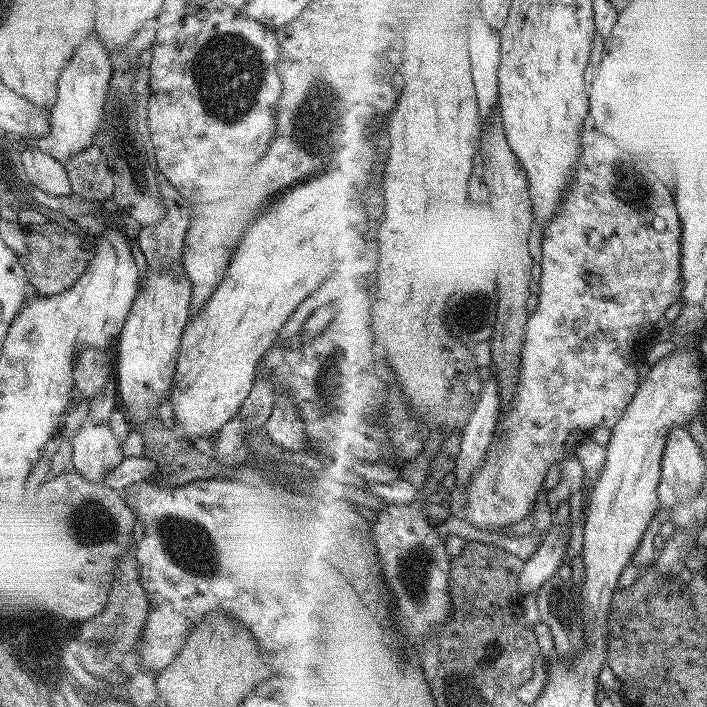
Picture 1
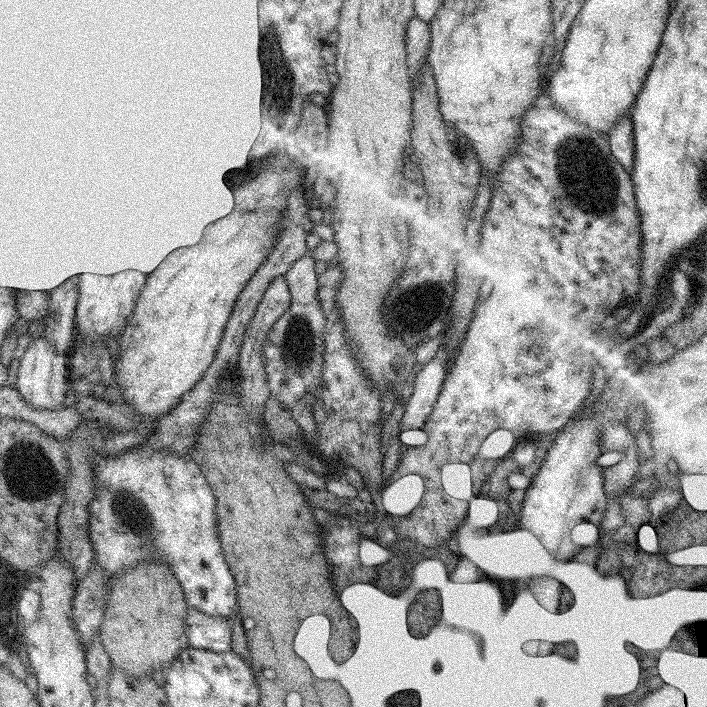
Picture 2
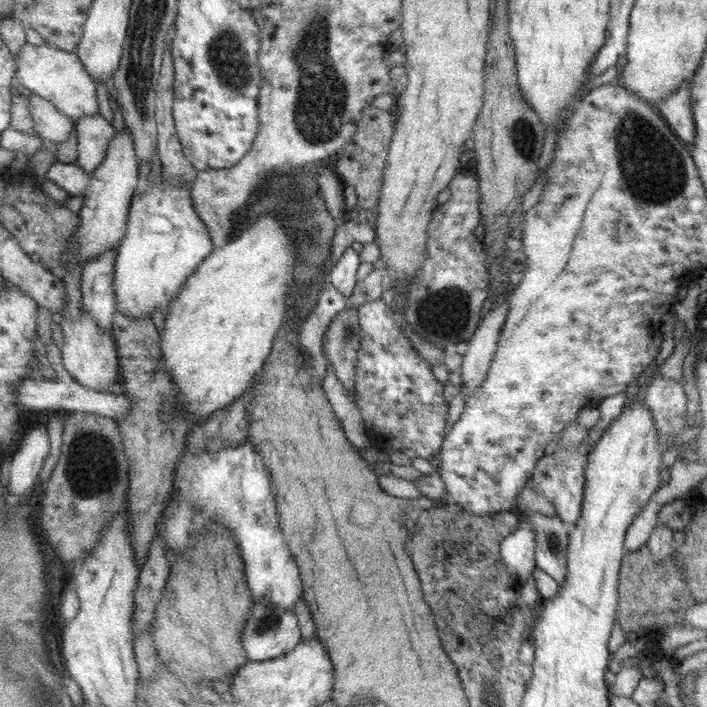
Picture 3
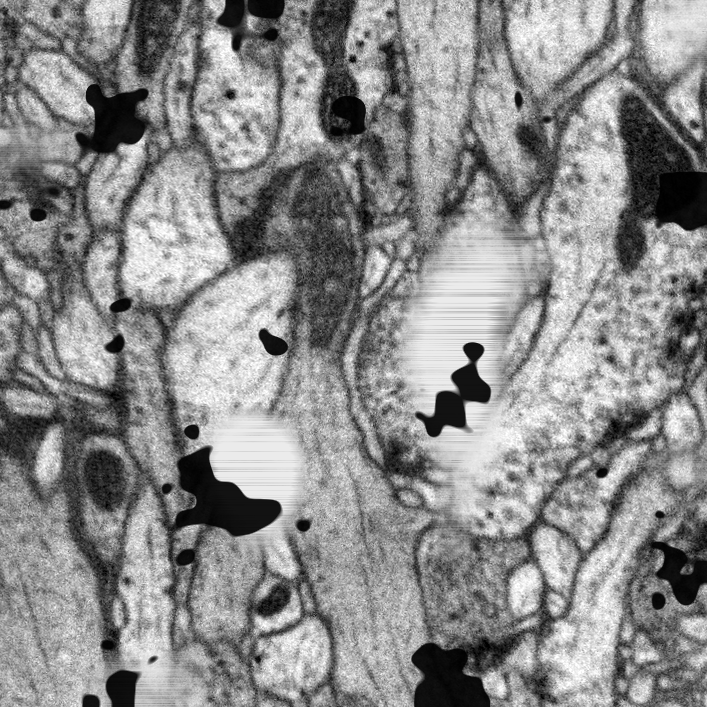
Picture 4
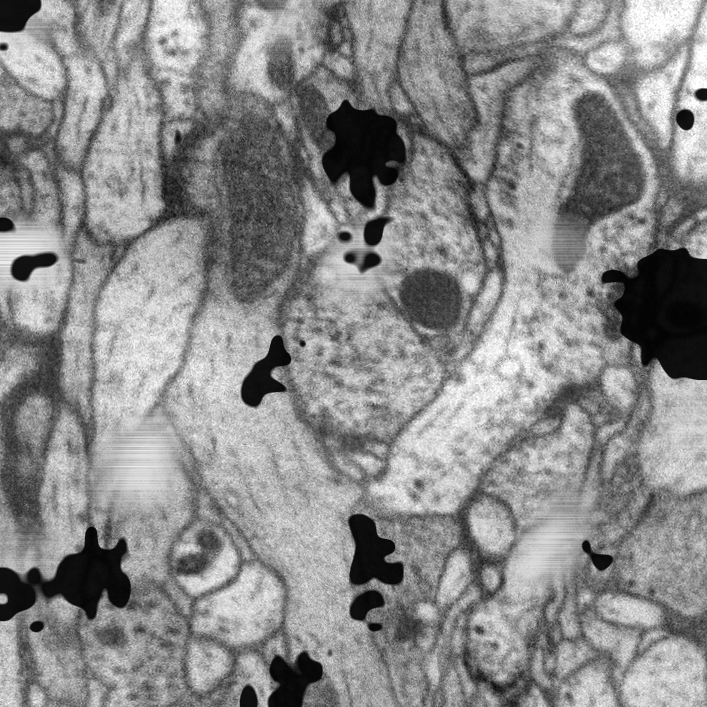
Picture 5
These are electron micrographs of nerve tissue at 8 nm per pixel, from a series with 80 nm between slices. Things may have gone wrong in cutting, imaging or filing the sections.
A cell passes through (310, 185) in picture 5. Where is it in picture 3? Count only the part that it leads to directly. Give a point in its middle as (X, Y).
(342, 277)

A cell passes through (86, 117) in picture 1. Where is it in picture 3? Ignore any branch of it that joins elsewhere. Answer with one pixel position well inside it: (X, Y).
(100, 48)

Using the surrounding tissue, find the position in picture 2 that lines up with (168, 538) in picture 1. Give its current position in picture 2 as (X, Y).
(109, 498)

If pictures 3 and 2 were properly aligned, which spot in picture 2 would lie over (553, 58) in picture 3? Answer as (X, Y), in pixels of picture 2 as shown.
(481, 75)

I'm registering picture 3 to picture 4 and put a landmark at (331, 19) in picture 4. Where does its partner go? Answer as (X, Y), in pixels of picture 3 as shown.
(313, 25)

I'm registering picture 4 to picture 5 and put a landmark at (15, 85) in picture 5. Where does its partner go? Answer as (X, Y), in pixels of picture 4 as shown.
(56, 117)

